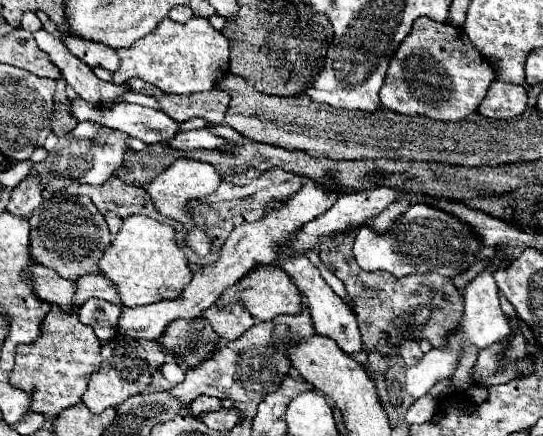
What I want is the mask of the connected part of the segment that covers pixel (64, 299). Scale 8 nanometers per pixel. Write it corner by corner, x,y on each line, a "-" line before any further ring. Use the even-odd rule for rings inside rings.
42,264
28,268
28,274
34,278
34,290
40,298
60,308
68,308
68,312
78,312
78,308
72,304
72,296
76,292
76,284
72,280
62,278
58,272
52,272
52,268

